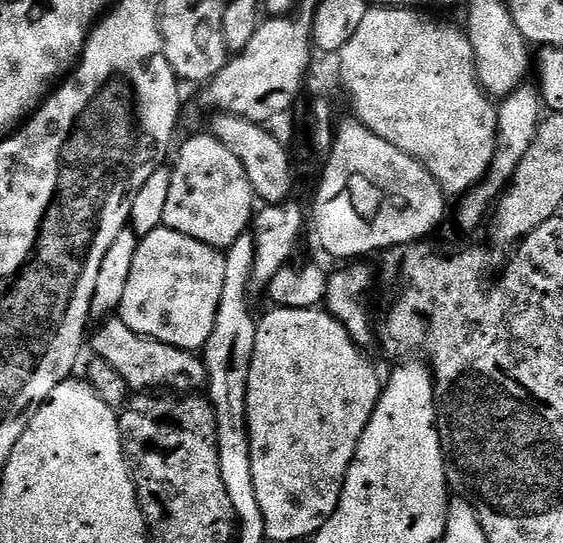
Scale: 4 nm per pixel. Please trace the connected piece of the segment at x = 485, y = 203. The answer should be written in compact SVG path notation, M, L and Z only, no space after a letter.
M526 82L501 97L498 109L498 137L496 151L486 172L486 178L481 184L471 188L465 196L457 201L458 224L466 232L474 232L482 223L487 223L496 201L501 197L505 187L516 174L516 166L524 162L524 154L532 147L532 138L536 138L536 130L544 119L544 105L541 95L533 83Z

